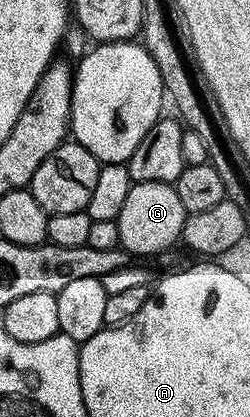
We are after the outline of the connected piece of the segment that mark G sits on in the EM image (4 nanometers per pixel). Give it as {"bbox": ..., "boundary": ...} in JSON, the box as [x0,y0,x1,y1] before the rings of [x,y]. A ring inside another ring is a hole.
{"bbox":[117,182,188,258],"boundary":[[[152,182],[132,185],[129,200],[125,200],[123,211],[117,219],[119,238],[123,241],[122,249],[135,258],[159,254],[162,250],[169,249],[175,241],[178,243],[182,239],[188,217],[174,185]]]}

